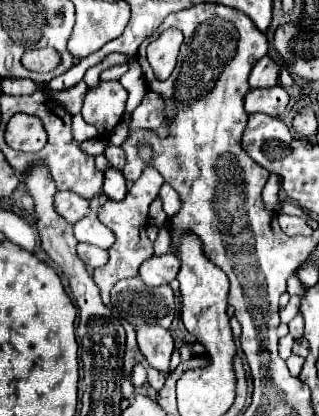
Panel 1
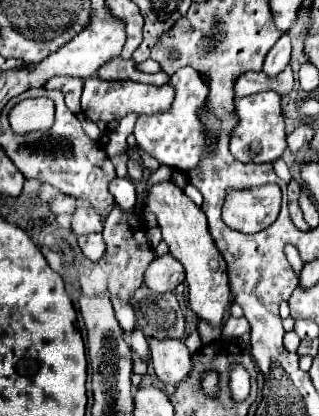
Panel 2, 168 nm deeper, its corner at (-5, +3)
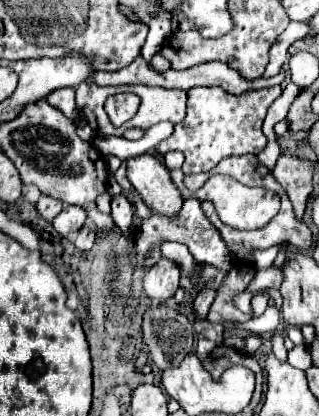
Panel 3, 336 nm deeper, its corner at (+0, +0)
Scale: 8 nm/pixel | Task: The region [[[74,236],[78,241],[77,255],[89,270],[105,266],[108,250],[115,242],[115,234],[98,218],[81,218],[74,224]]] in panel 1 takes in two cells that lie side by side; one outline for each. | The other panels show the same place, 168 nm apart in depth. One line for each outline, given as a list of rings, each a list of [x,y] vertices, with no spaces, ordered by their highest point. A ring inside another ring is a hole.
[[[81,218],[74,224],[74,236],[78,243],[90,244],[108,251],[115,242],[115,234],[98,218]]]
[[[78,243],[76,247],[77,255],[85,263],[89,270],[105,266],[108,262],[108,251],[90,244]]]

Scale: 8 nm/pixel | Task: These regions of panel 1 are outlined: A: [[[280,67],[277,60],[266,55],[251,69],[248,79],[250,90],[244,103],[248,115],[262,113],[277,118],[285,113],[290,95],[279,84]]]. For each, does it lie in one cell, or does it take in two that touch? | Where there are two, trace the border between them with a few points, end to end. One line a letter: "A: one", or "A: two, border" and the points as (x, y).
A: two, border (279, 84), (268, 88), (250, 89)

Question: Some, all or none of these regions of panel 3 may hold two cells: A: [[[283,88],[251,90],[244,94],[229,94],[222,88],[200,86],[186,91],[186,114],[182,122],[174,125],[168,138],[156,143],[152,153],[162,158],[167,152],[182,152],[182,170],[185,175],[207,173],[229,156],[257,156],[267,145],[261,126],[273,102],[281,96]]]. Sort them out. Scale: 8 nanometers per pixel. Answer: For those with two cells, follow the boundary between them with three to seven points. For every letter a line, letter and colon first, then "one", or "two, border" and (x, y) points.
A: one

